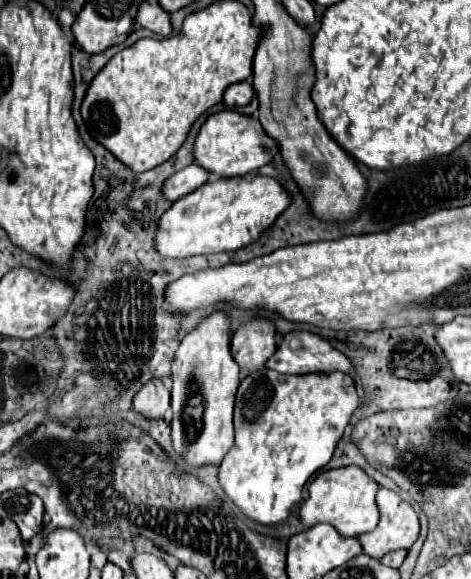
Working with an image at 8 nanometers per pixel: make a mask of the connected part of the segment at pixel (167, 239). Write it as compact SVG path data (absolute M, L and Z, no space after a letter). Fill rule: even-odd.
M193 163L165 181L163 195L169 201L175 199L177 201L171 205L171 209L163 213L159 221L155 247L161 255L183 259L193 255L237 251L257 241L259 235L267 227L271 227L275 219L291 205L291 195L273 177L255 175L253 179L241 177L241 179L211 179L211 181L209 177L211 177L209 171L203 171L201 165Z

